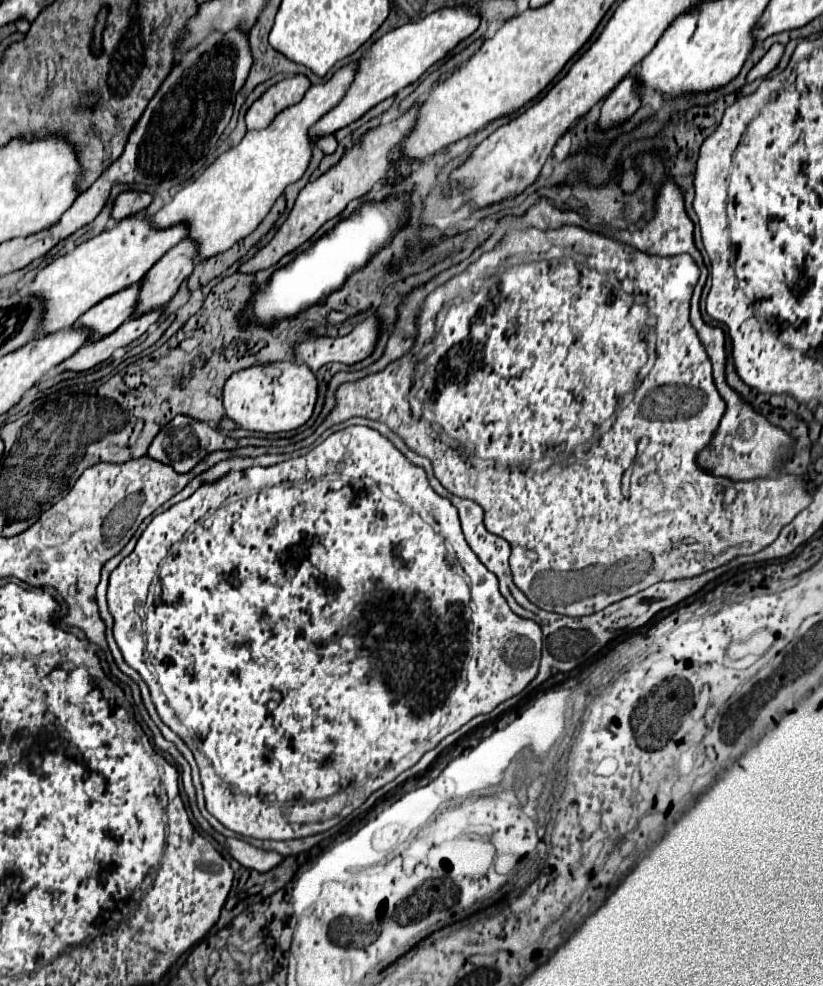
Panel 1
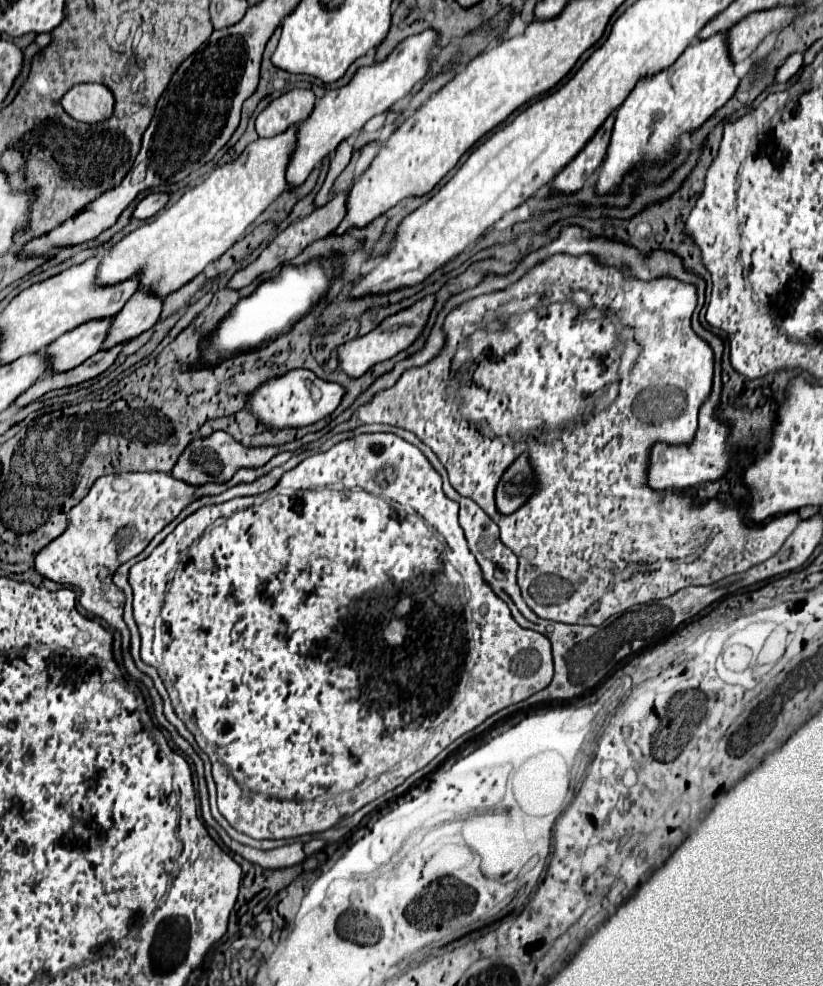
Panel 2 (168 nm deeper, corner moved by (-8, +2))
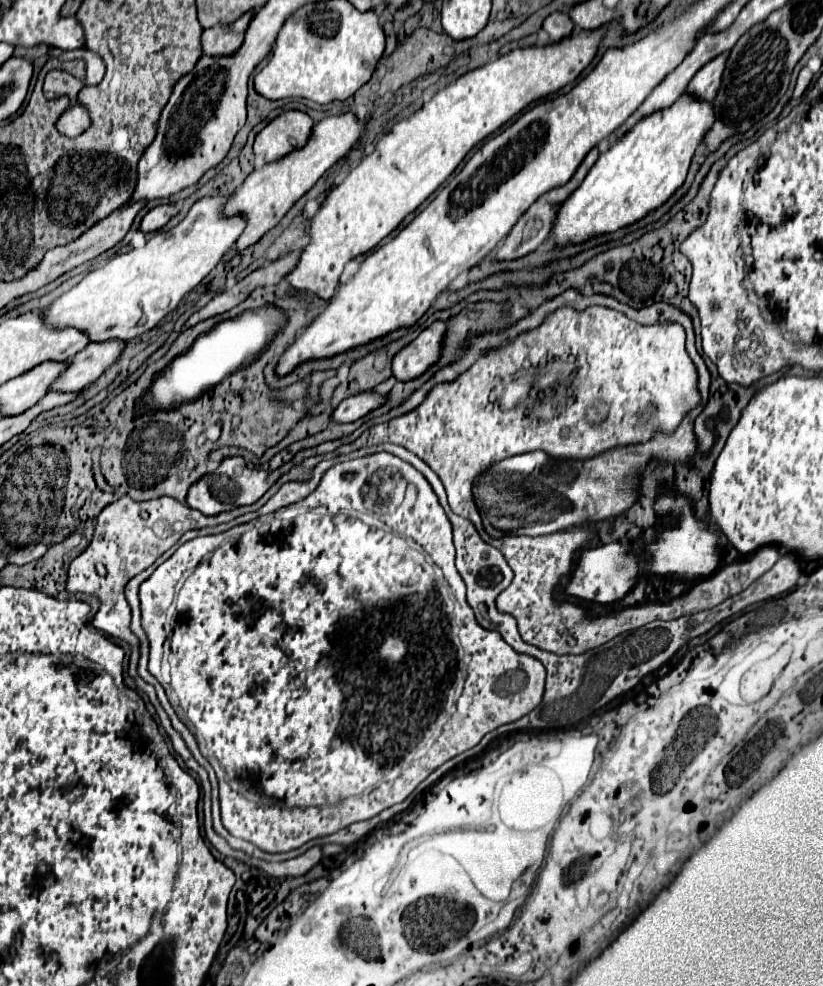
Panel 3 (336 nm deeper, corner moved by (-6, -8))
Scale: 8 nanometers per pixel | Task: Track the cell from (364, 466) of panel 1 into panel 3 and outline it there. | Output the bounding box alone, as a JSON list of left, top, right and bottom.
[140,453,546,853]

